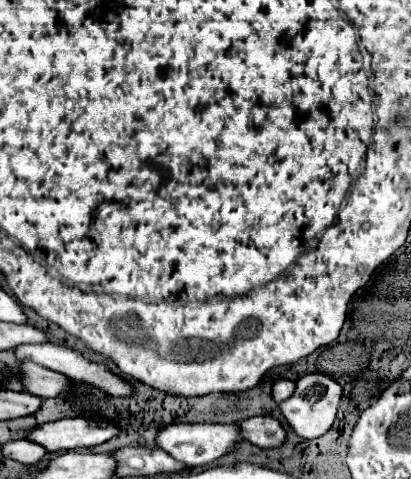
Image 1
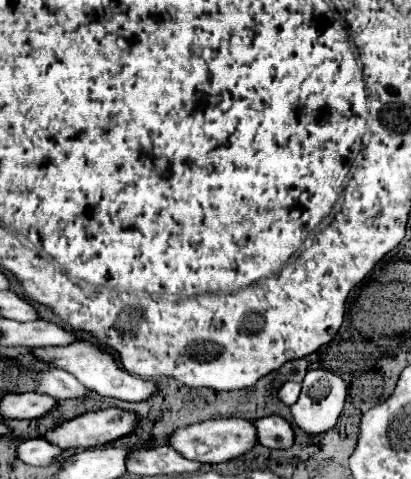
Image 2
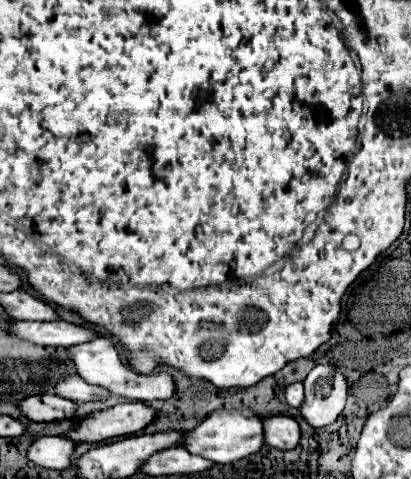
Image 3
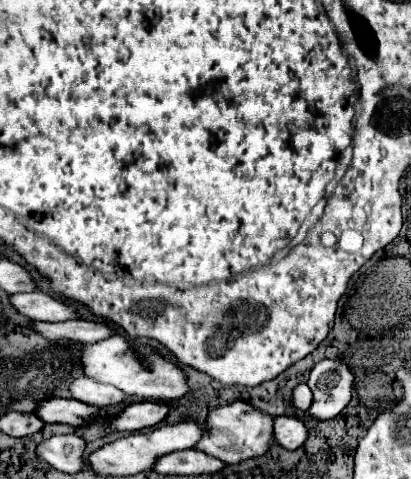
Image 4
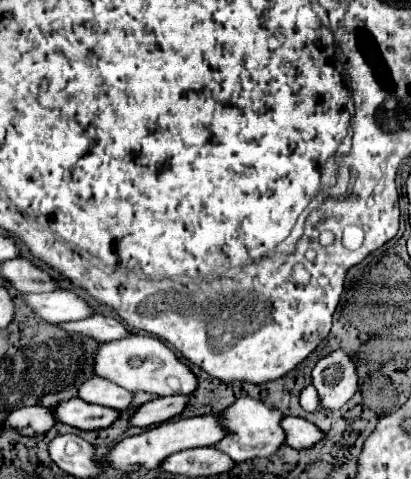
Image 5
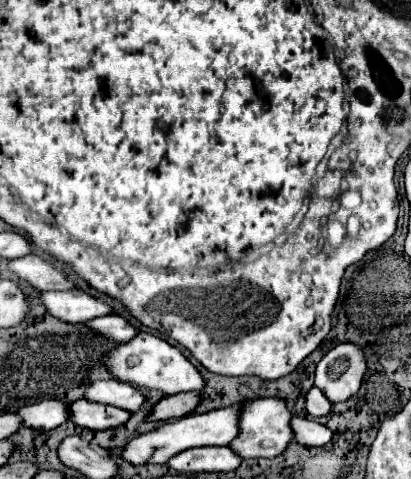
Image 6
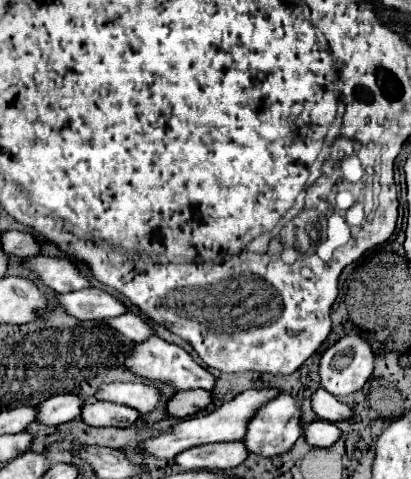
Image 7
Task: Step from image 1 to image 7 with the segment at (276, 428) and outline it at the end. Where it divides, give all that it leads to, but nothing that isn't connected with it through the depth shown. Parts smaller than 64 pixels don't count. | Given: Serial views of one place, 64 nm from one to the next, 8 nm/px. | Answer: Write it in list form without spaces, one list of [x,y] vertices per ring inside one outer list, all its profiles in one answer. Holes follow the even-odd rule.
[[[324,420],[312,422],[312,424],[304,426],[302,430],[306,434],[306,442],[316,448],[328,448],[328,446],[336,444],[336,440],[340,440],[340,436],[342,436],[342,432],[336,424],[324,422]]]

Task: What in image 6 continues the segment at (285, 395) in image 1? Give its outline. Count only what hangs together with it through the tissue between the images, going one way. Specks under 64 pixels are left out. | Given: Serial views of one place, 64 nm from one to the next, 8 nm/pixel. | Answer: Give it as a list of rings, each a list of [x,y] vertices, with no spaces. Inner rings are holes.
[[[312,388],[306,394],[306,410],[312,416],[328,416],[328,412],[334,412],[334,404],[320,392],[320,388]]]

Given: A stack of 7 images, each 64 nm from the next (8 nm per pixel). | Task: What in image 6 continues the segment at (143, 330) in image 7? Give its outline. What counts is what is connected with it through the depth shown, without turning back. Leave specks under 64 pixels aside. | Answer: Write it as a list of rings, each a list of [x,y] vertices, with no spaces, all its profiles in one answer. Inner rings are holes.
[[[110,314],[110,316],[100,316],[96,320],[86,322],[92,330],[104,334],[110,340],[116,342],[128,342],[132,340],[132,336],[136,336],[140,330],[136,328],[136,324],[132,324],[128,318],[118,316],[118,314]]]

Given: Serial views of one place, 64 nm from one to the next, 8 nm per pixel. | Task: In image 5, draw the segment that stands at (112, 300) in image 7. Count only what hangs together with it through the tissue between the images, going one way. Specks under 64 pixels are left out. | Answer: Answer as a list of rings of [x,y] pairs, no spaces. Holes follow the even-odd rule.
[[[56,290],[46,294],[26,294],[24,300],[34,308],[38,316],[52,324],[84,320],[96,312],[84,298],[80,298],[74,290]]]

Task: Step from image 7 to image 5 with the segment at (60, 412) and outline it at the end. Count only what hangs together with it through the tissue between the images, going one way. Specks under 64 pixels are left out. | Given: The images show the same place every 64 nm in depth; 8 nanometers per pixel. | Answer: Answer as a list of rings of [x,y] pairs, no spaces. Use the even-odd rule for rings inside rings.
[[[28,406],[10,412],[4,424],[6,428],[16,428],[26,436],[36,436],[36,434],[46,434],[56,424],[56,416],[52,416],[52,408]]]

